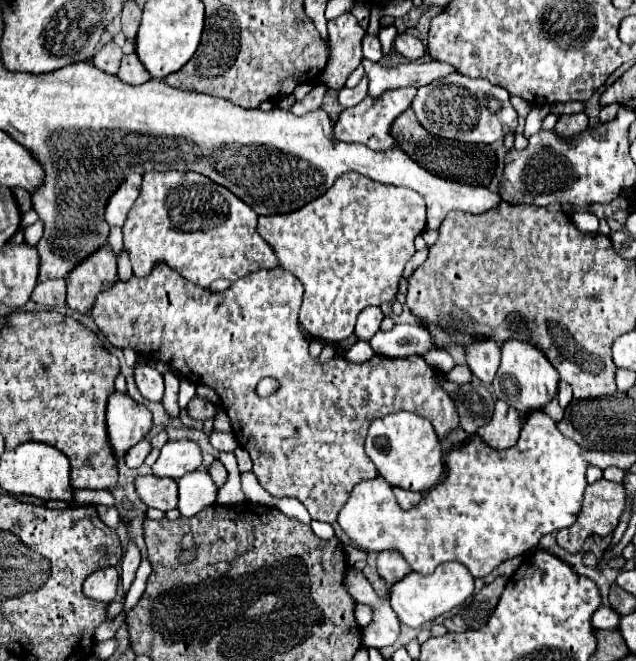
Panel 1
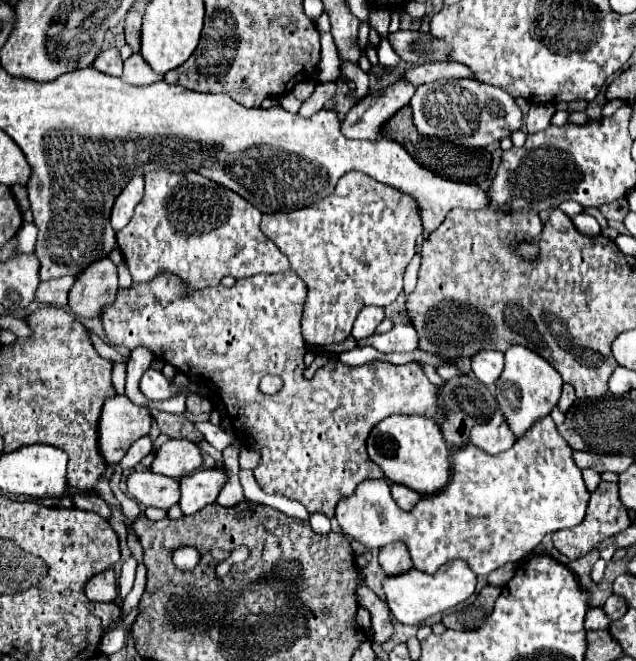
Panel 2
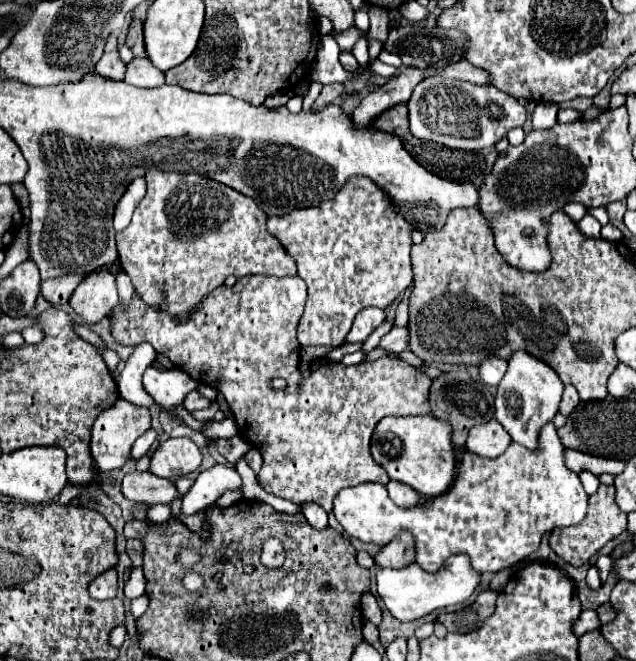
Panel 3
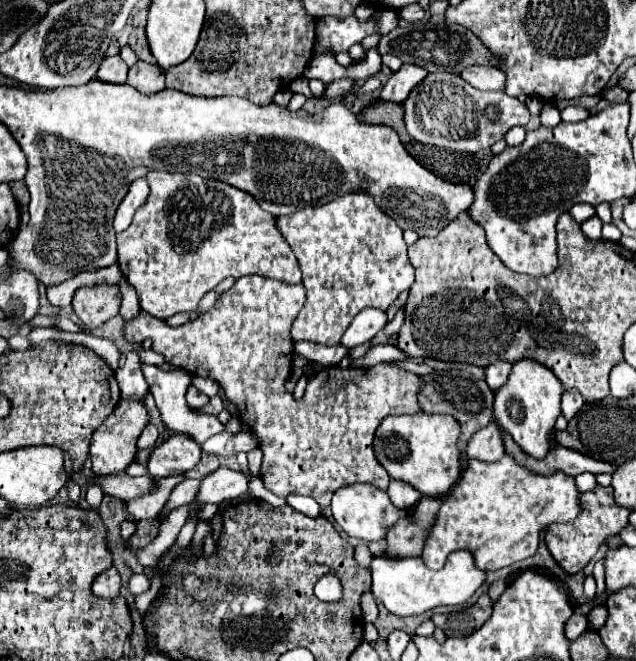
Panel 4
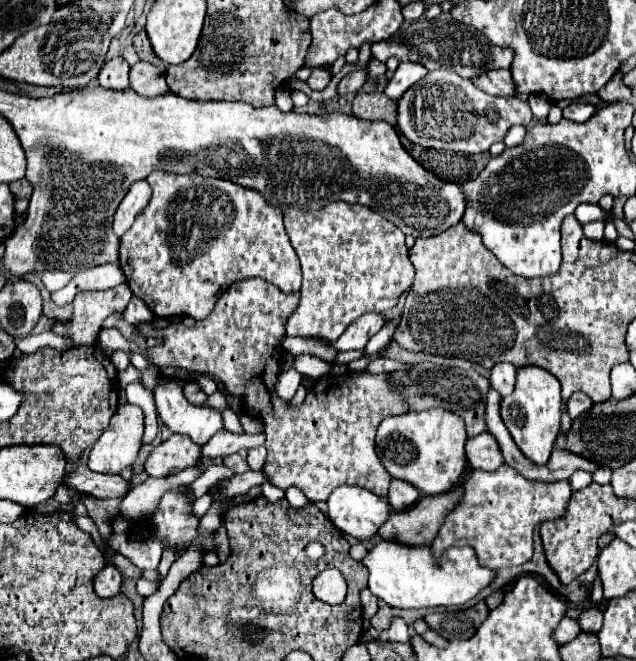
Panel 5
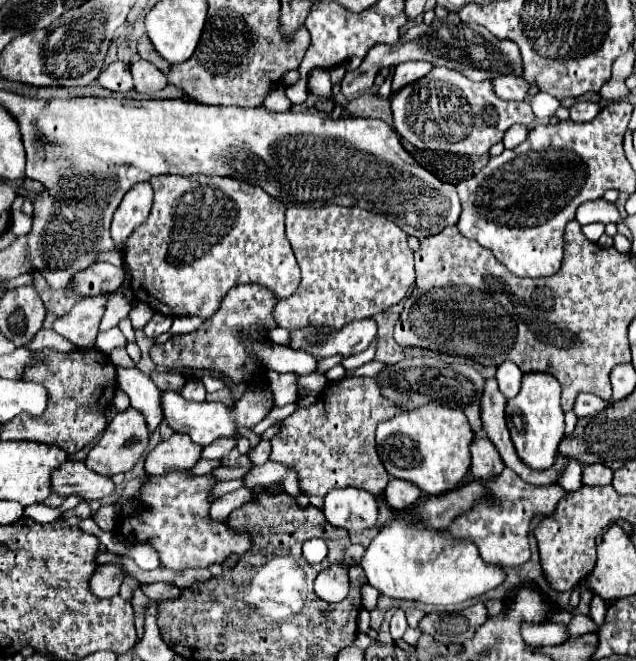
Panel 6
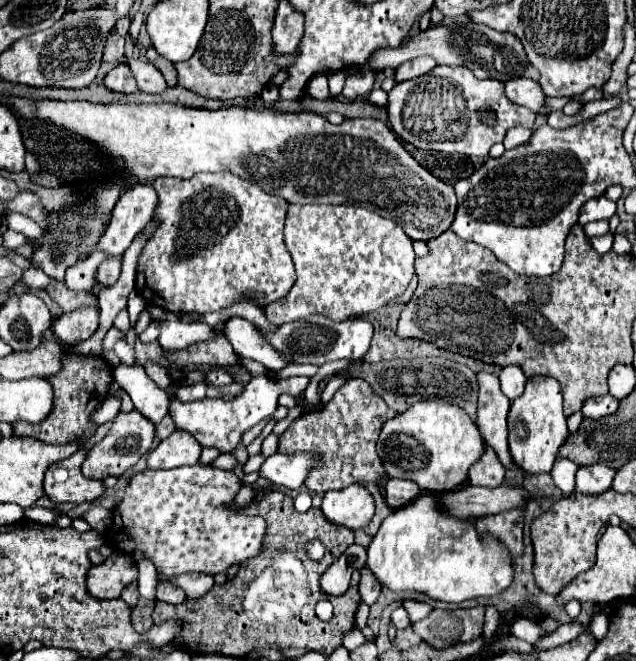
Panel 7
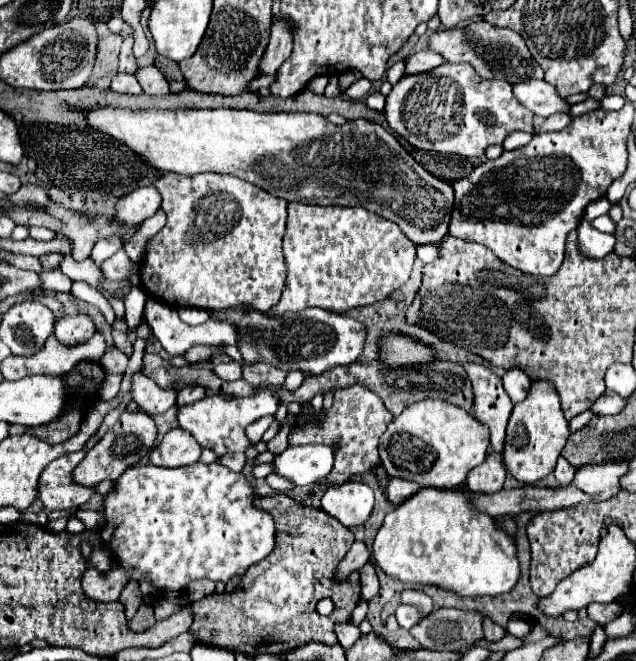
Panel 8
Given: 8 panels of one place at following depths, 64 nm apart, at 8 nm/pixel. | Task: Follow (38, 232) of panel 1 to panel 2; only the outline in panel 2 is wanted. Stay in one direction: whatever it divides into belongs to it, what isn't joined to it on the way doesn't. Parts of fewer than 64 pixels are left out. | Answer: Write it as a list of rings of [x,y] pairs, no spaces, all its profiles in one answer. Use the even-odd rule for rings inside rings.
[[[22,224],[20,232],[18,232],[18,240],[20,240],[20,242],[18,242],[16,252],[34,252],[36,236],[38,236],[36,224]]]

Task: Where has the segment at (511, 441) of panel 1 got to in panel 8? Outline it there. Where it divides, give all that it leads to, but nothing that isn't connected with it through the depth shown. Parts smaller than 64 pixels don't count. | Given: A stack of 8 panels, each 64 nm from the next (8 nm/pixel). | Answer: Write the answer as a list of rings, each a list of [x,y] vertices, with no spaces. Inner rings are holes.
[[[490,452],[484,460],[484,464],[472,468],[472,472],[468,472],[466,478],[466,486],[472,492],[498,492],[504,484],[506,472],[504,472],[504,464],[500,462],[500,458]]]

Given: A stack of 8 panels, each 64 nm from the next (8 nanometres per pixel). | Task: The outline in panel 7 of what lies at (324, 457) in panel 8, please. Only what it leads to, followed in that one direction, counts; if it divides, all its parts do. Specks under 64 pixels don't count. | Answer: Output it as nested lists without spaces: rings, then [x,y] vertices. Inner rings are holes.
[[[298,452],[294,456],[286,456],[286,454],[274,454],[268,456],[266,462],[260,466],[258,474],[260,478],[270,480],[276,486],[284,486],[288,490],[298,490],[306,476],[308,470],[316,464],[316,458],[304,452]]]

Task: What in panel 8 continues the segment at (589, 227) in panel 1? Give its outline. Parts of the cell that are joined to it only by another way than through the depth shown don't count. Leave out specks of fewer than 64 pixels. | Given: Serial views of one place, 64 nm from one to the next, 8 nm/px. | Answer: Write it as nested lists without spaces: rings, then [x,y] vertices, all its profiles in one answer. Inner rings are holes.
[[[600,216],[600,218],[592,220],[592,226],[594,226],[596,230],[608,232],[608,234],[614,234],[614,230],[616,230],[616,224],[610,220],[610,216]]]

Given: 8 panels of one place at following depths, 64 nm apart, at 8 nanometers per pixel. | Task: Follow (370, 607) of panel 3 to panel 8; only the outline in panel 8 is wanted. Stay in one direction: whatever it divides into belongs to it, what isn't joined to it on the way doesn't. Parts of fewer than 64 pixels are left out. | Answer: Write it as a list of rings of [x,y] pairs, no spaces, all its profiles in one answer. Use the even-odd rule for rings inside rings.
[[[370,562],[360,570],[360,586],[362,586],[362,600],[366,600],[366,602],[370,598],[374,598],[378,594],[378,590],[380,590],[376,568]]]

